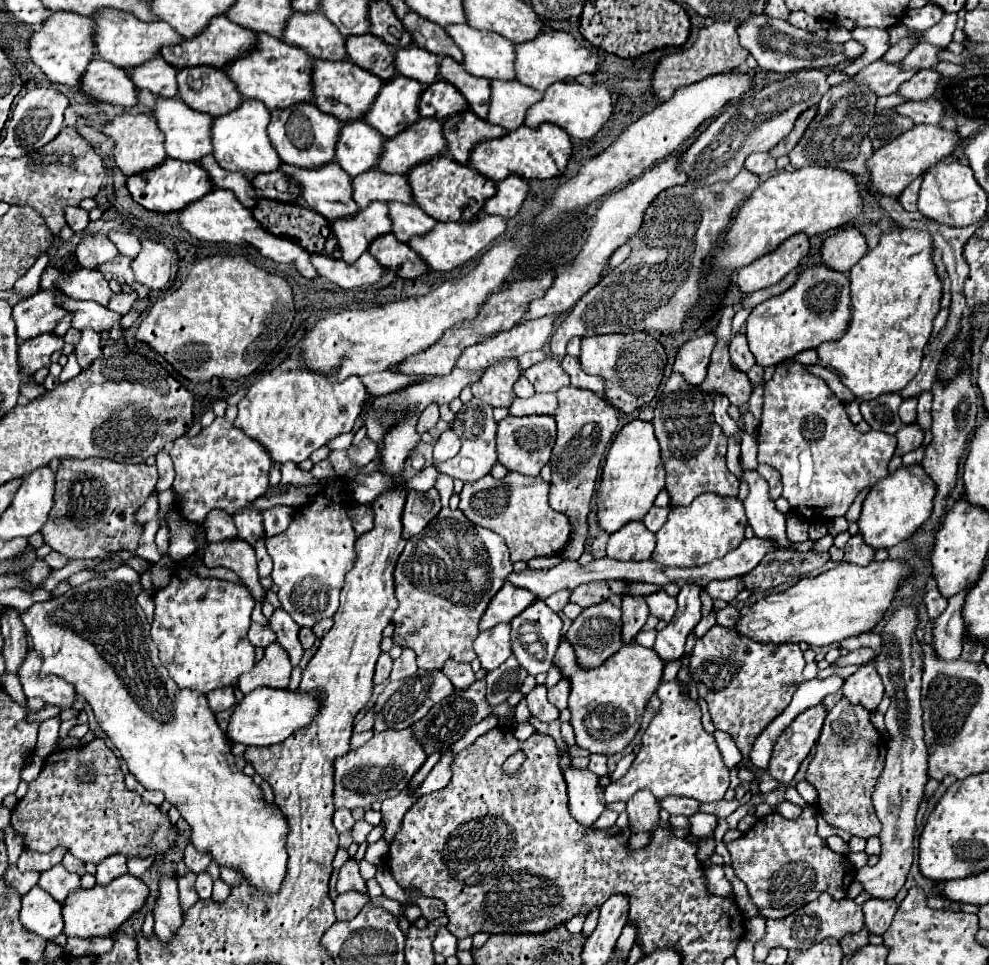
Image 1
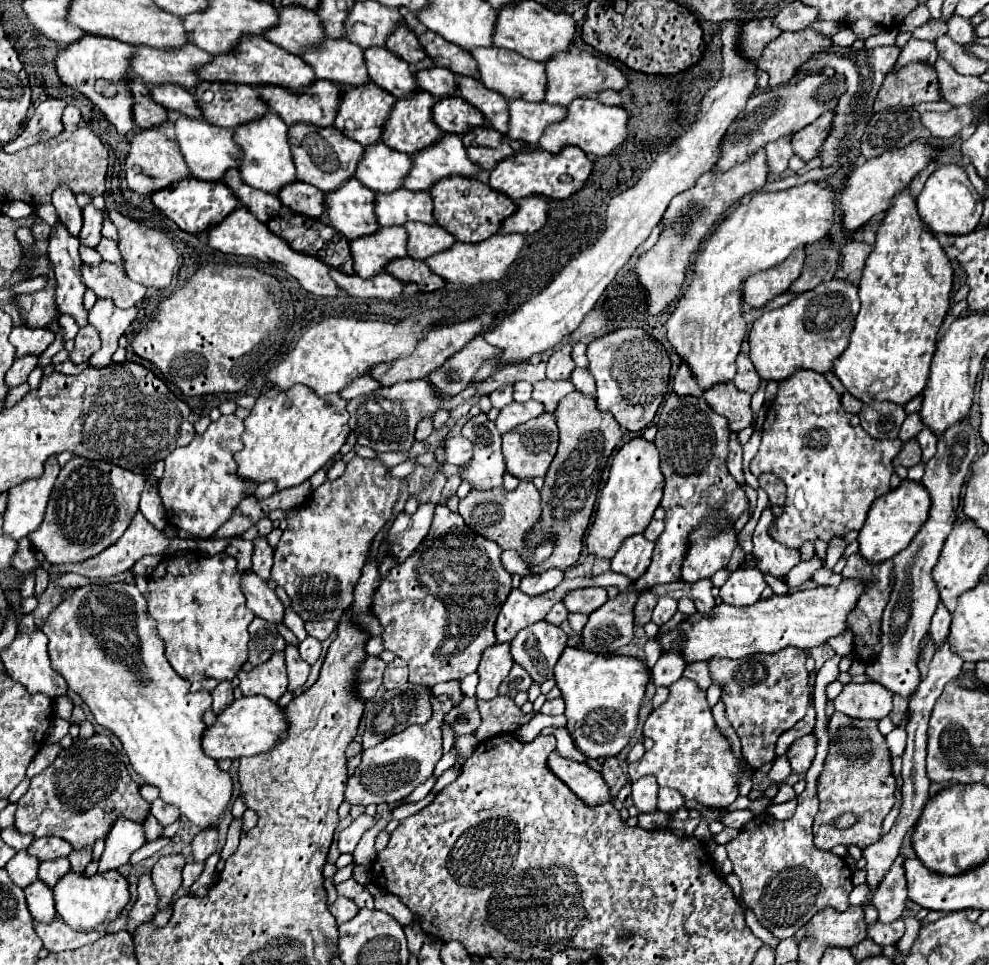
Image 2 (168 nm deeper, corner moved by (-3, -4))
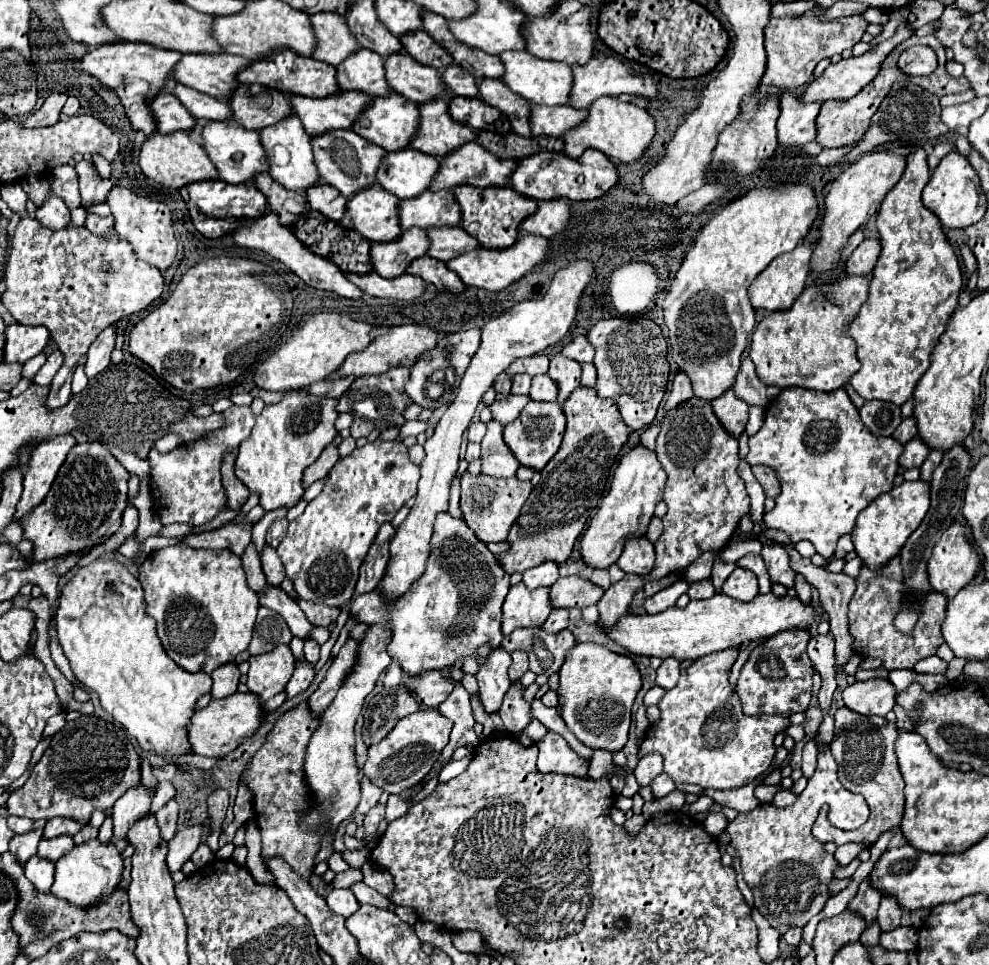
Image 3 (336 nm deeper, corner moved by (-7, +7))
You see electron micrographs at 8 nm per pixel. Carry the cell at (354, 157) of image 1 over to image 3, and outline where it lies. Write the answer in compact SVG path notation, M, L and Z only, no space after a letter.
M405 147L389 151L383 157L377 169L377 183L399 199L407 199L411 195L421 195L429 187L437 169L439 159Z

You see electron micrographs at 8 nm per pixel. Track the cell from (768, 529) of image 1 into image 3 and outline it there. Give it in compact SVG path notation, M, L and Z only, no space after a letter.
M767 543L761 549L761 557L767 565L771 581L783 583L785 587L791 587L793 579L795 579L795 571L791 571L787 549L789 547L783 545L783 543Z

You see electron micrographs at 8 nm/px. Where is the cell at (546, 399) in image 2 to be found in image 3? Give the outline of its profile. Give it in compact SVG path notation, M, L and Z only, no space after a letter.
M535 375L529 397L533 401L557 401L559 385L549 375Z

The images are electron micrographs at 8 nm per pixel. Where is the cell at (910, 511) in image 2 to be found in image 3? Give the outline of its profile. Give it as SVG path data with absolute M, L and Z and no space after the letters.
M903 481L899 487L893 487L889 493L879 495L871 505L857 517L853 529L853 545L857 557L871 569L883 567L891 557L899 553L907 537L919 527L929 509L929 483L925 481Z

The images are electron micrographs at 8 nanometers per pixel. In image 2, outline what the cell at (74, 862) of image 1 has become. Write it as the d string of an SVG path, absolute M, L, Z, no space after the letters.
M87 846L83 850L71 850L71 854L69 854L71 868L77 870L77 872L83 872L85 866L91 862L91 858L93 858L93 848L91 846Z

